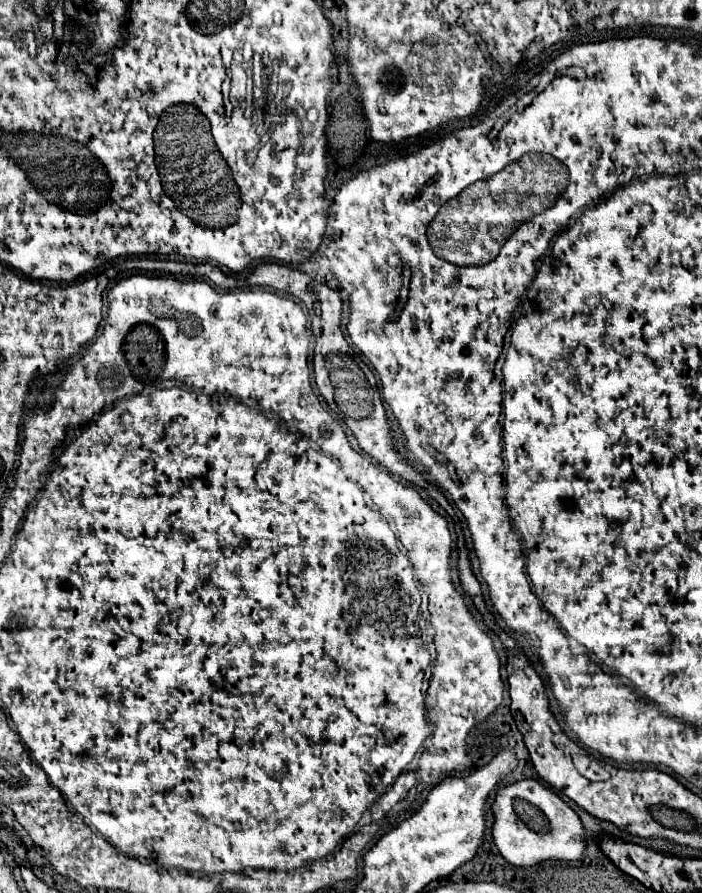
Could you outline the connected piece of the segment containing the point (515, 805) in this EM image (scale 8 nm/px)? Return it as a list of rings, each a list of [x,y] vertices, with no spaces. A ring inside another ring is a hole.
[[[520,779],[498,789],[492,805],[492,837],[502,857],[518,867],[532,867],[548,859],[576,861],[584,855],[584,827],[578,815],[536,779]]]

